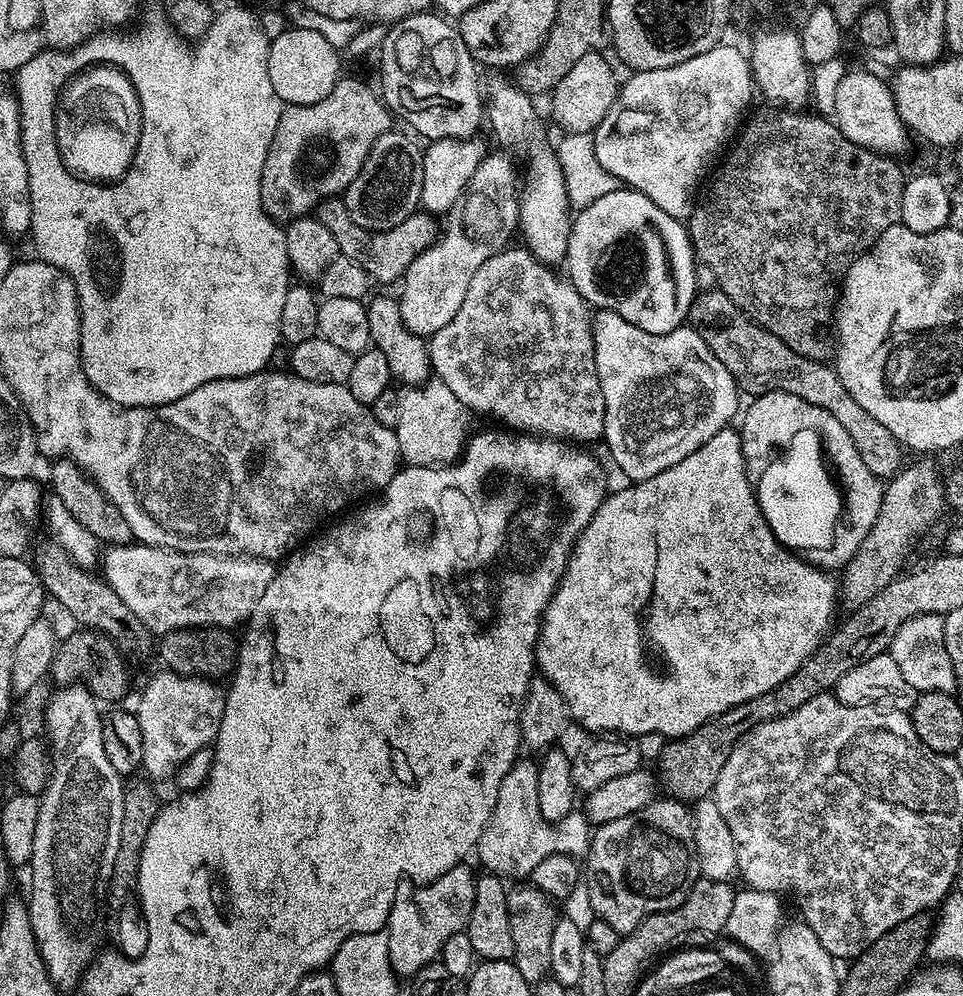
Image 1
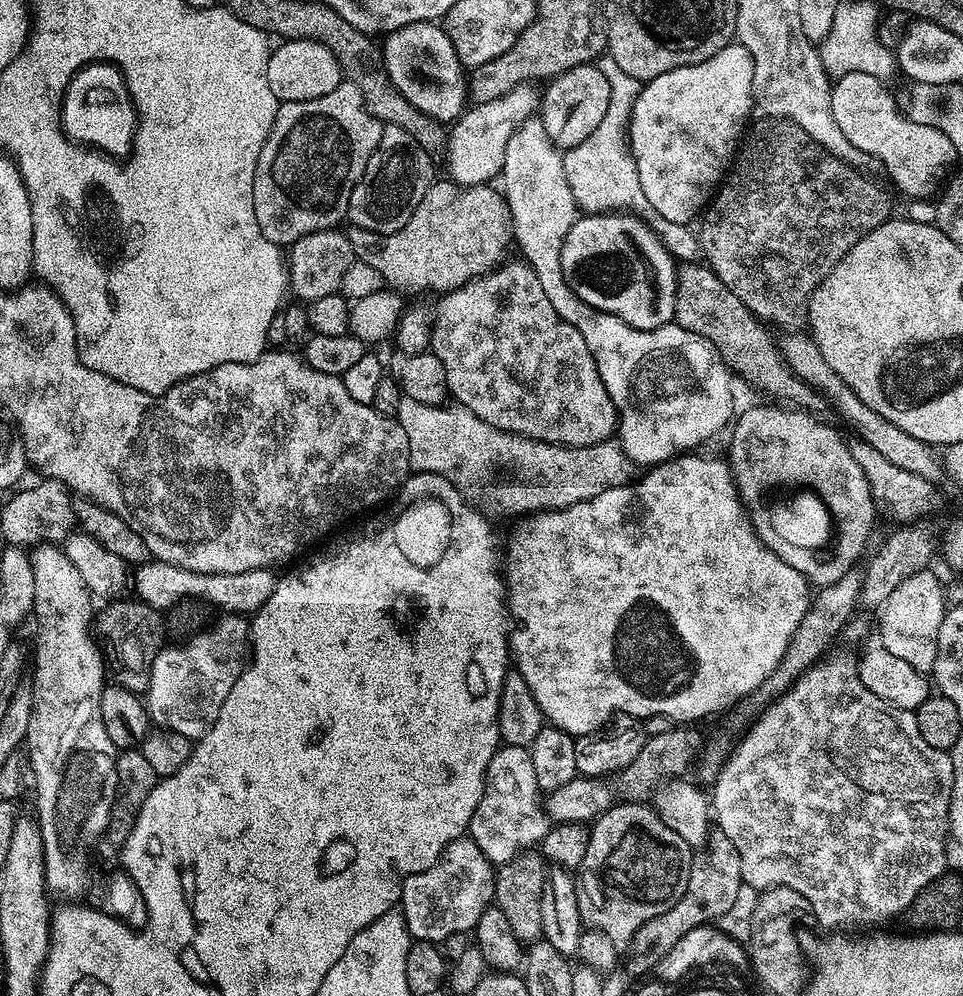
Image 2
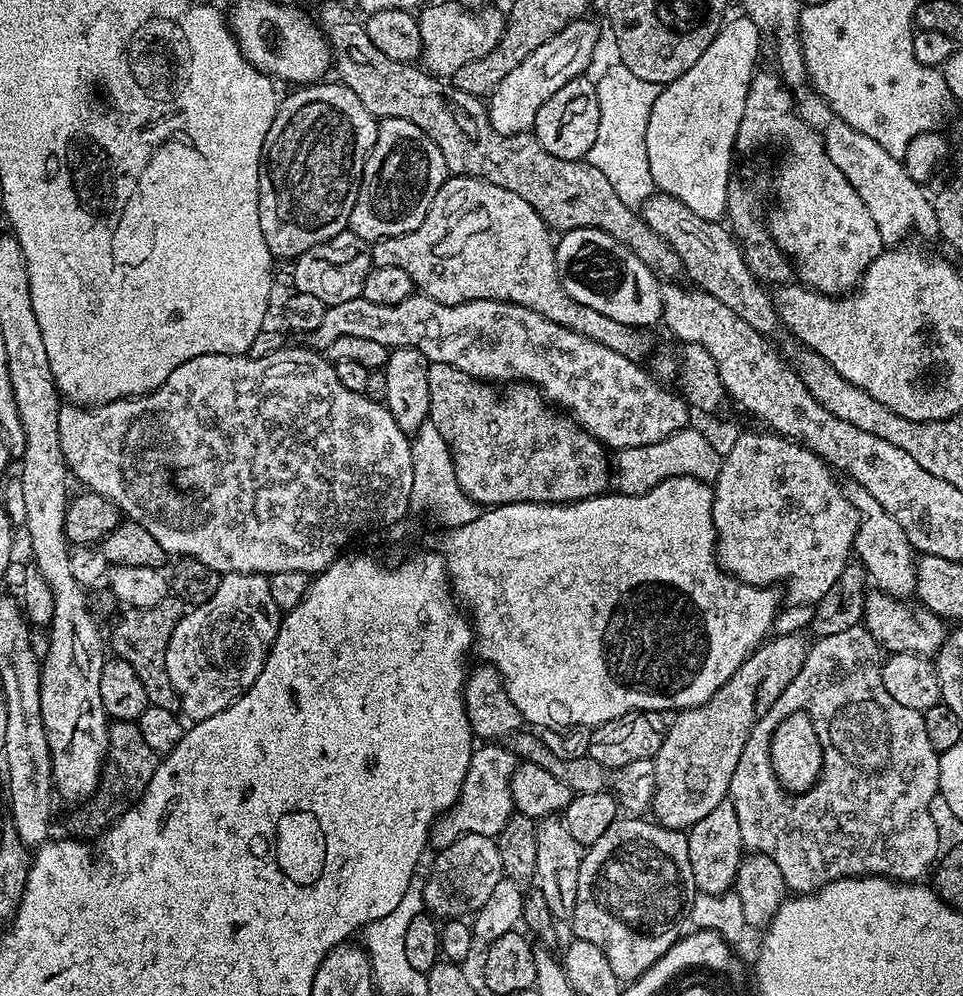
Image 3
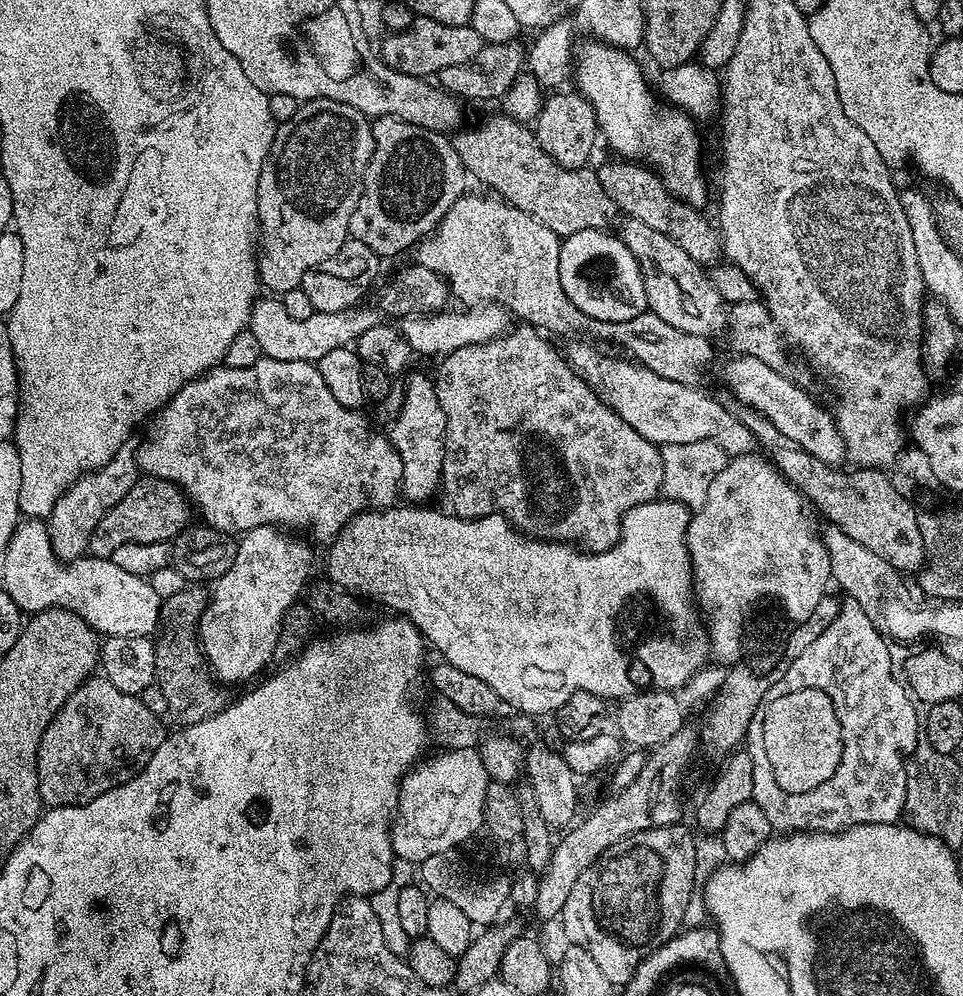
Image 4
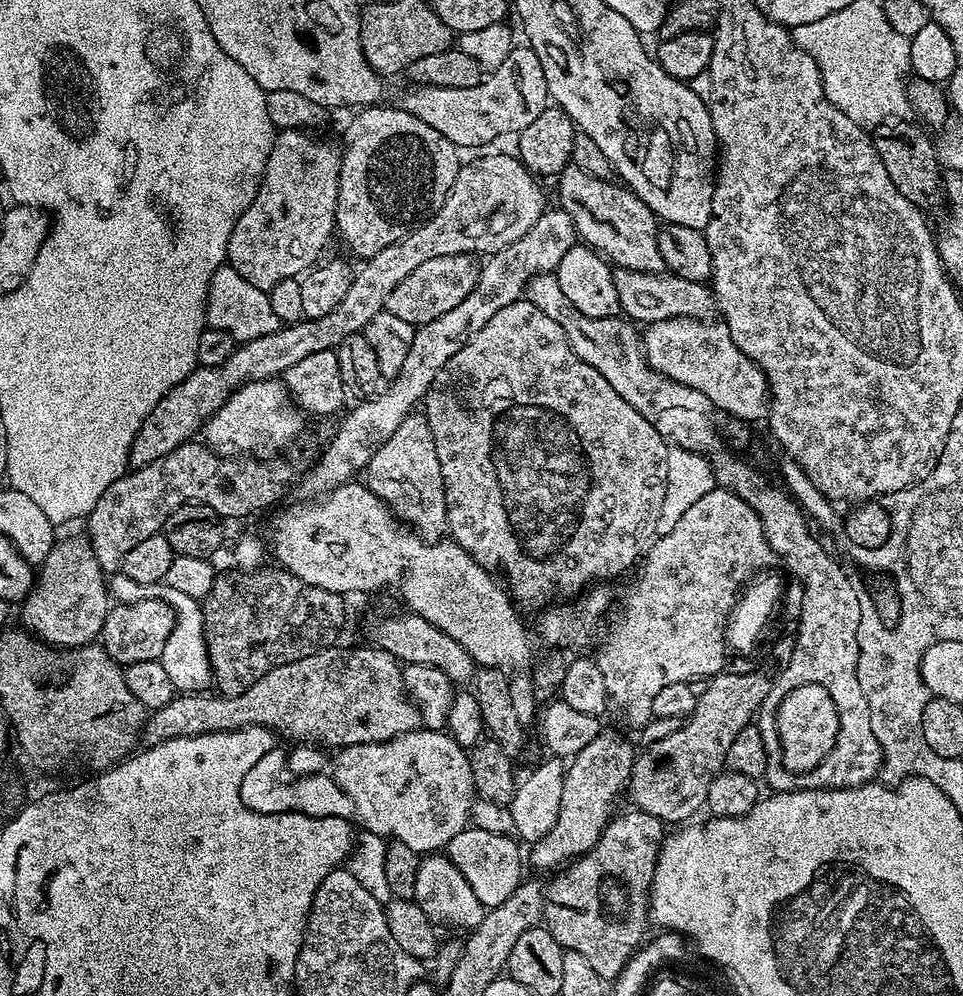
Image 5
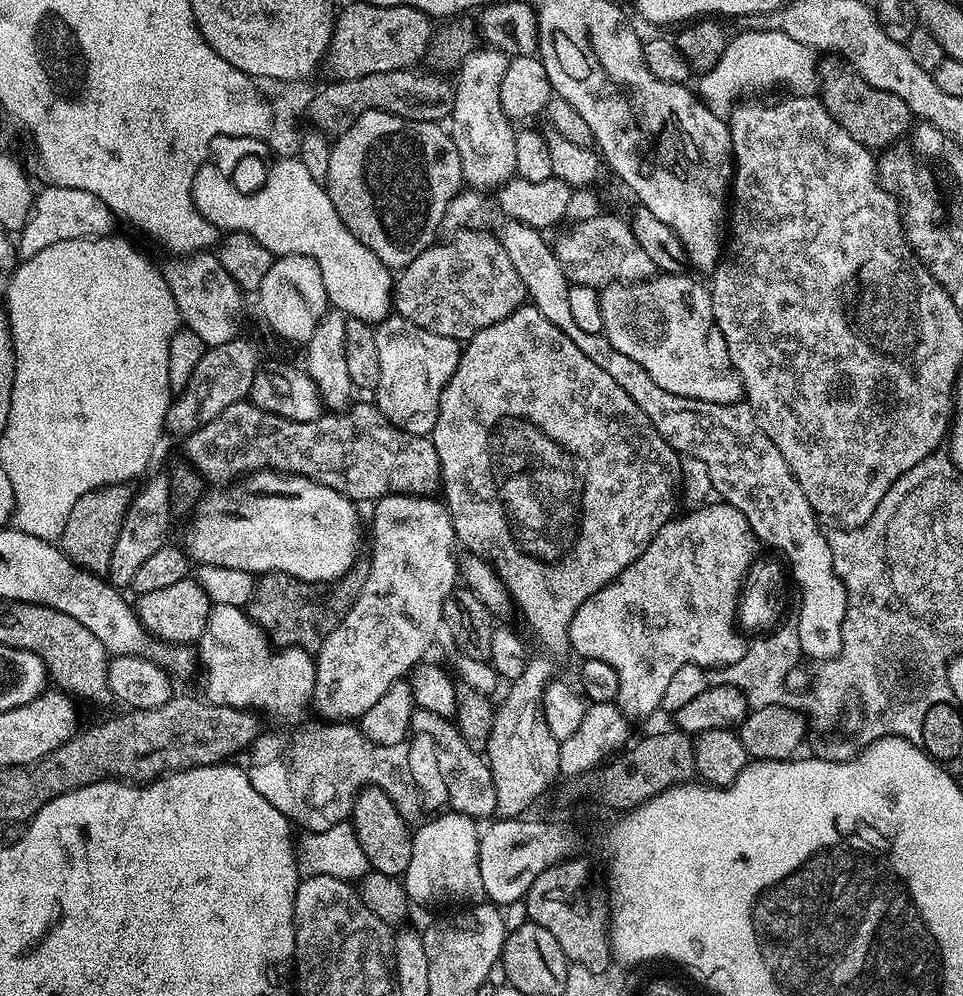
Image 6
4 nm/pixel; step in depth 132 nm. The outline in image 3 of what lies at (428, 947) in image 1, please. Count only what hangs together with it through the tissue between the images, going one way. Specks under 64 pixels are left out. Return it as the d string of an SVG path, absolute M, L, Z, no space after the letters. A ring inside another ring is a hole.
M463 833L452 845L439 849L435 855L436 865L428 876L428 885L423 885L422 891L425 909L437 917L456 918L464 914L460 912L466 911L467 908L481 908L503 875L504 866L500 851L495 839L490 836Z

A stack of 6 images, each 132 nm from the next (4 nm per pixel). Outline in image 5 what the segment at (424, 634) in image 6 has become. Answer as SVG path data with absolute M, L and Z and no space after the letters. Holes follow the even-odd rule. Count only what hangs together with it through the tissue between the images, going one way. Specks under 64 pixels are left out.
M422 414L408 415L398 430L394 431L393 436L381 444L375 445L375 452L368 462L366 469L366 483L368 488L376 495L384 505L388 507L388 511L396 517L397 520L403 522L407 527L411 528L418 536L423 536L429 542L435 542L445 535L448 531L448 519L446 518L446 494L444 493L444 483L442 482L442 466L438 466L438 450L434 450L434 434L430 434L430 422Z

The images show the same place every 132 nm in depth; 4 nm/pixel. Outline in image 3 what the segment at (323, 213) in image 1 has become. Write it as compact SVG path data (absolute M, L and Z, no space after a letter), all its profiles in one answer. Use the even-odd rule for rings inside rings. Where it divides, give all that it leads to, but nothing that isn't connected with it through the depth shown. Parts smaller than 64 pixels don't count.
M453 176L436 192L428 213L420 220L417 228L409 232L383 236L371 245L373 265L398 266L398 270L406 270L413 285L423 295L443 304L465 304L475 300L505 300L518 306L526 306L534 310L534 314L542 314L550 322L558 322L558 326L566 326L566 330L574 330L574 334L582 334L602 346L606 350L614 350L614 354L622 354L634 361L641 359L644 352L644 336L639 327L622 322L614 322L606 318L606 314L598 314L598 310L590 310L590 306L582 306L566 294L560 284L555 270L556 245L553 233L544 219L536 213L524 198L518 198L510 190L502 186L494 186L479 176Z

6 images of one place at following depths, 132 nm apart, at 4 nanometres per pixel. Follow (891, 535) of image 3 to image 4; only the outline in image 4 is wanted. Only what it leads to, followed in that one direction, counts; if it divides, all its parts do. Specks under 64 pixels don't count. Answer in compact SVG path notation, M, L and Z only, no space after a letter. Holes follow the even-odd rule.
M736 354L733 360L724 368L724 376L728 379L728 388L740 399L739 403L745 408L753 408L762 414L786 438L798 442L802 450L806 450L823 464L840 466L845 463L846 453L842 436L837 429L835 417L817 404L817 402L798 385L784 377L785 373L776 368L766 366L753 356Z

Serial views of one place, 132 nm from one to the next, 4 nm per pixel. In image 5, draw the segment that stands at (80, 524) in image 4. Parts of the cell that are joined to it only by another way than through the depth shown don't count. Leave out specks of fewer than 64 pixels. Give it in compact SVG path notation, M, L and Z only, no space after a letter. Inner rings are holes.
M496 152L493 156L480 156L477 160L461 163L458 174L454 178L454 186L450 186L450 194L446 202L420 228L414 229L406 238L394 242L394 246L386 246L386 250L378 250L378 254L367 257L364 264L359 269L355 269L350 290L346 290L346 298L338 302L338 306L326 316L318 320L301 320L299 324L289 324L277 329L274 334L268 334L262 338L245 340L225 358L221 364L216 364L213 368L198 366L190 375L186 377L178 386L167 392L150 410L146 422L138 430L131 447L128 448L128 463L133 469L150 466L150 462L158 462L166 454L178 450L178 446L189 443L192 436L203 429L204 423L220 409L223 404L233 396L242 386L250 382L259 380L277 379L283 372L290 370L290 366L302 362L302 358L307 358L309 354L318 354L318 350L327 348L335 350L340 345L342 338L350 338L350 334L363 332L364 327L374 318L374 314L384 311L386 298L390 298L390 290L402 282L402 278L410 278L422 262L430 262L430 258L439 256L453 256L454 254L493 254L518 242L544 215L546 205L544 205L544 192L540 189L541 181L533 176L515 155L507 156L504 152Z

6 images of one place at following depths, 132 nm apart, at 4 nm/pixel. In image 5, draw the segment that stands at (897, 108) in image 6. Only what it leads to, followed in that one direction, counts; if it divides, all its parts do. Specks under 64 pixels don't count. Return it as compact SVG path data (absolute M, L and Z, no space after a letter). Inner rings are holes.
M889 122L881 124L874 136L874 143L882 162L886 166L886 174L890 174L890 182L912 204L921 210L941 207L946 192L942 187L942 161L938 155L937 145L923 132L919 123Z

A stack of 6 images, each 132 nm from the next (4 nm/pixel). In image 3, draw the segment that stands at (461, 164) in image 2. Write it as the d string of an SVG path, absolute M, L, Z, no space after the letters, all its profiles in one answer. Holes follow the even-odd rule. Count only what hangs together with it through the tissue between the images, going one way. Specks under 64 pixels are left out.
M577 18L567 21L554 35L540 43L534 50L525 53L517 65L511 65L506 75L494 87L488 98L488 119L504 136L521 135L529 131L536 121L542 102L578 77L590 64L598 42L597 26Z

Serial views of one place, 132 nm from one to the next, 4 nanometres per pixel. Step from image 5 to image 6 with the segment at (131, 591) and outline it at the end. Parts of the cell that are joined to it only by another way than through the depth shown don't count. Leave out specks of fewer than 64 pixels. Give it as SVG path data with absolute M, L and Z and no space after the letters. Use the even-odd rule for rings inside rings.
M221 604L213 607L212 613L208 615L206 630L199 638L198 664L202 672L204 668L204 692L202 692L202 696L208 703L251 710L257 714L263 714L265 717L267 717L266 715L294 715L303 704L306 704L305 698L311 697L316 681L316 661L309 649L280 648L273 650L264 629L259 628L248 617L244 608L222 606Z

